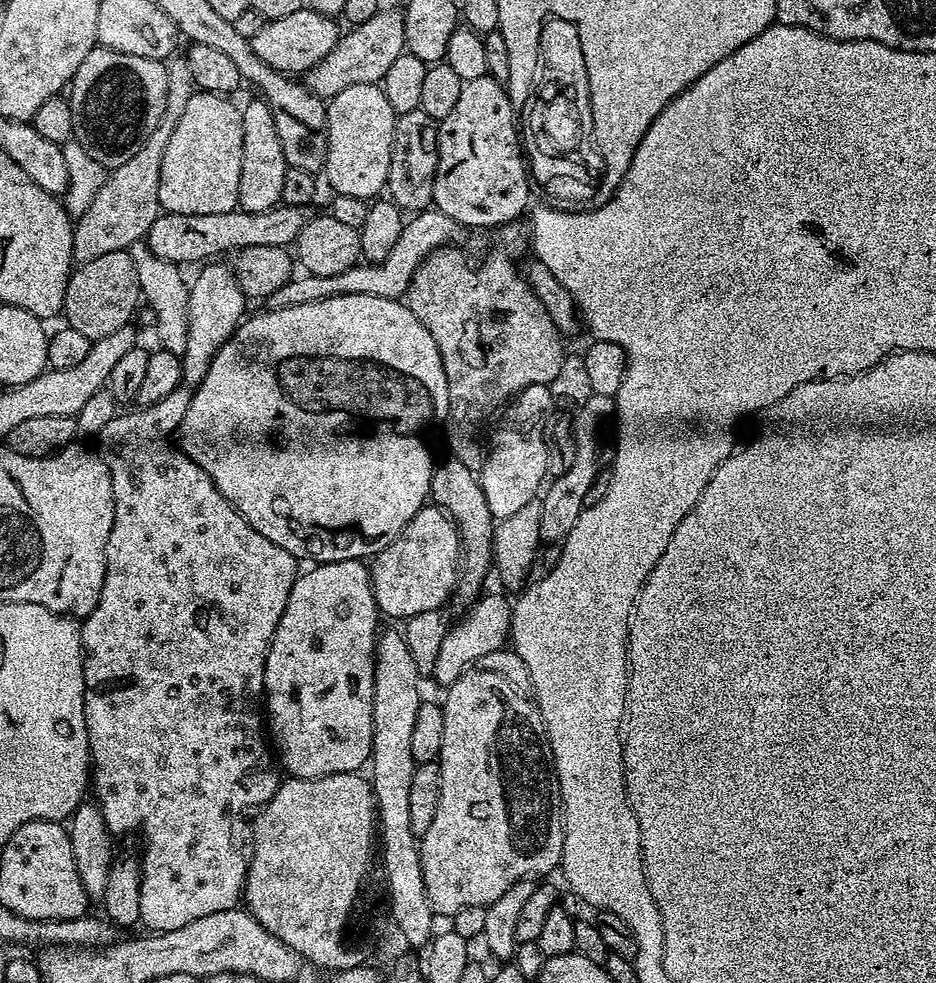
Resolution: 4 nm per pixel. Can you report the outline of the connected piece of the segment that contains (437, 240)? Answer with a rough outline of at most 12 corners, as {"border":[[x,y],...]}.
{"border":[[415,213],[380,264],[334,276],[297,275],[266,301],[302,306],[338,294],[400,300],[420,263],[462,225]]}

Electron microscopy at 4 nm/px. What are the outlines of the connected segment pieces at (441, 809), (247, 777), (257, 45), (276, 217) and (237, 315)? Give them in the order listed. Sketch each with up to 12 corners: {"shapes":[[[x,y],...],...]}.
{"shapes":[[[522,658],[446,688],[419,837],[437,917],[557,871],[564,805]],[[98,435],[90,792],[140,924],[241,903],[298,575],[174,443]],[[305,6],[267,21],[251,40],[258,58],[303,74],[342,35]],[[314,208],[164,212],[146,235],[166,262],[295,245]],[[208,262],[188,286],[183,383],[198,385],[246,316],[235,271]]]}

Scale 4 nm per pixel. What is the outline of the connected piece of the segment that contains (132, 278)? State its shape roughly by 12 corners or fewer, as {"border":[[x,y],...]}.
{"border":[[131,251],[73,267],[67,327],[90,341],[132,324]]}

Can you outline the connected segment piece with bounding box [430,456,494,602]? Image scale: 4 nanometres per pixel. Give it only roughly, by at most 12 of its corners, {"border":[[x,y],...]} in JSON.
{"border":[[459,457],[433,467],[430,500],[460,535],[455,599],[481,595],[494,518]]}

